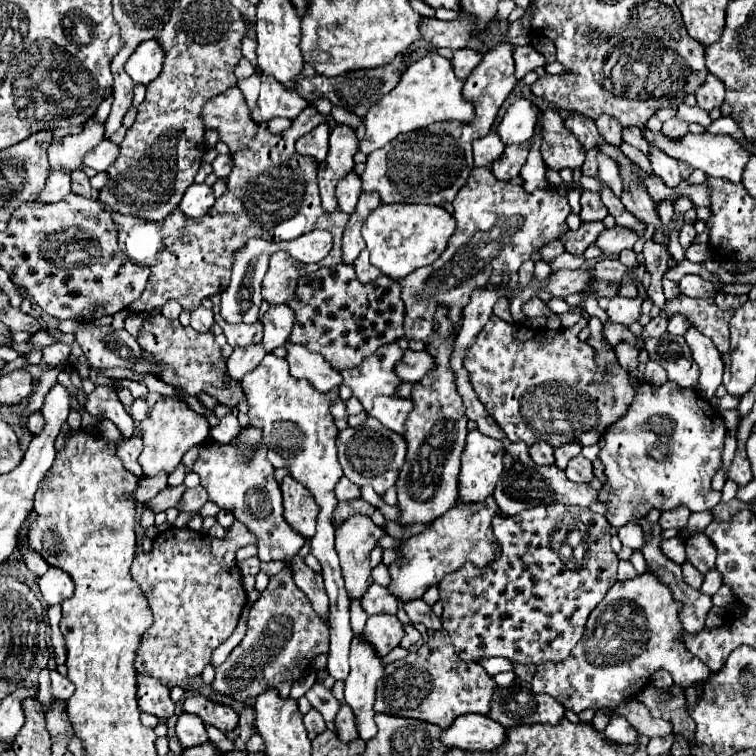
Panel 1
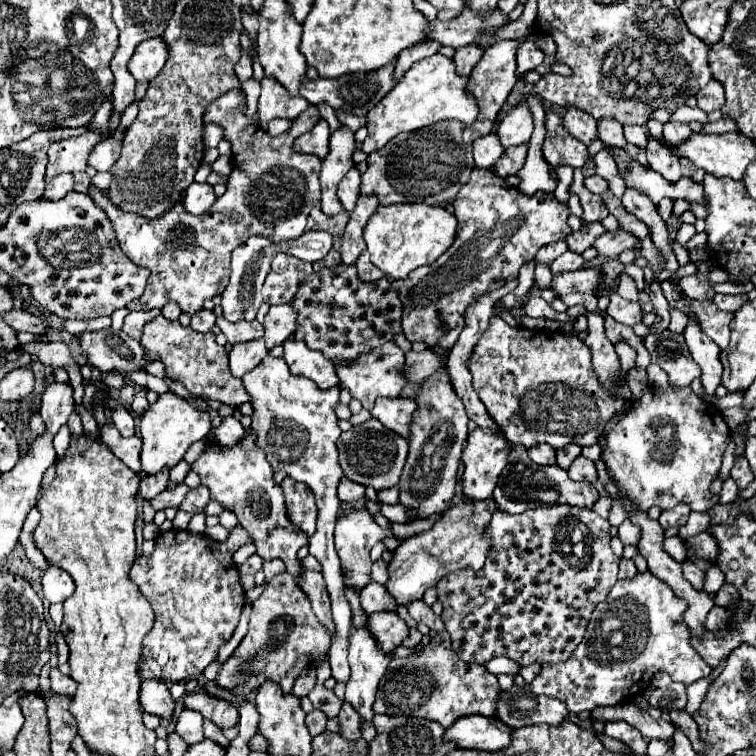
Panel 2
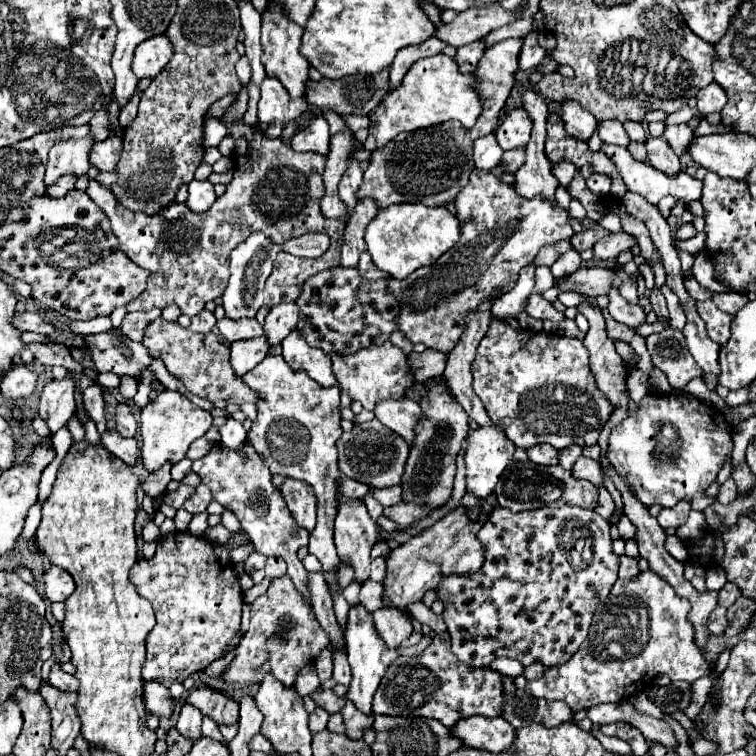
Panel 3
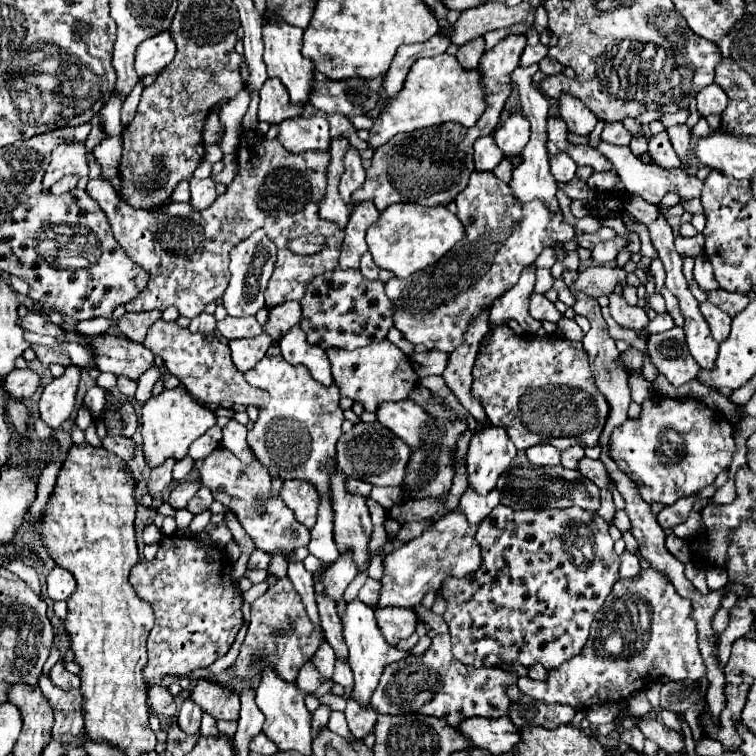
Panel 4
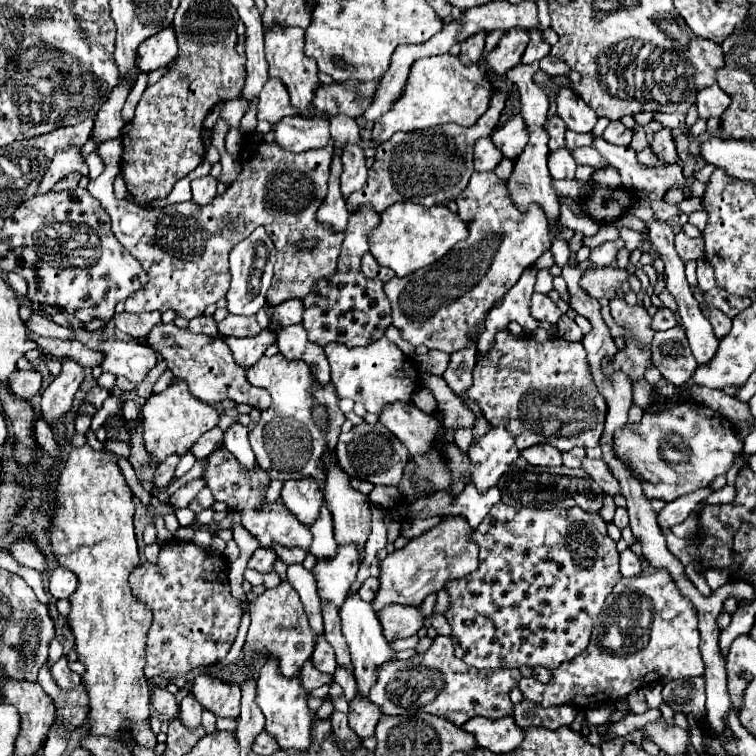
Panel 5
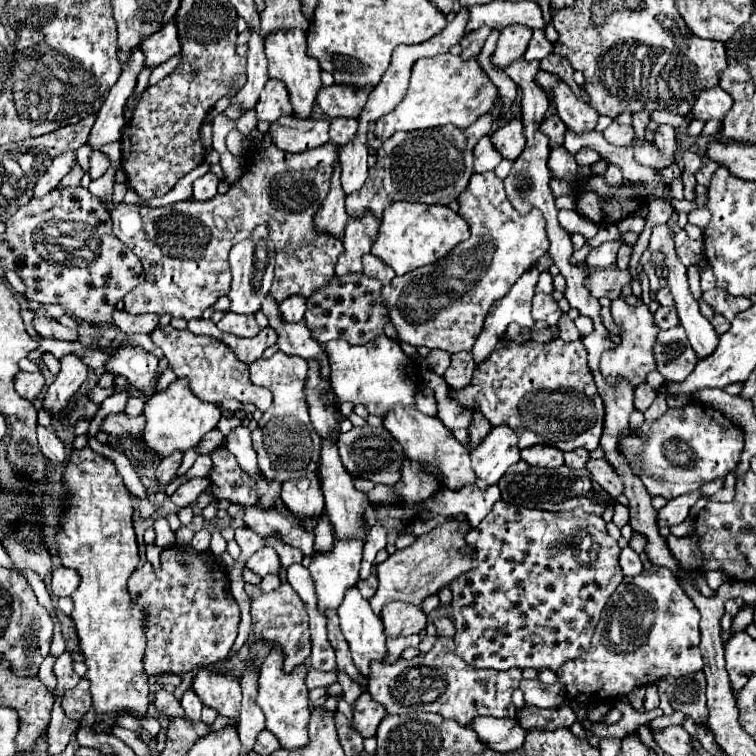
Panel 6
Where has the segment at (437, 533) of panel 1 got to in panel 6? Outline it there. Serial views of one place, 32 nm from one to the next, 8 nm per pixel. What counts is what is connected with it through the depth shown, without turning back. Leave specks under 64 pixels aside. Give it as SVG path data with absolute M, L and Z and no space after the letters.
M446 522L442 526L436 526L432 532L422 534L412 546L398 550L396 554L388 556L384 562L376 564L376 576L378 576L378 590L370 598L370 606L374 614L380 616L382 608L388 602L410 602L410 604L422 604L426 596L436 594L440 588L448 586L454 578L468 572L476 566L476 562L468 556L462 556L458 552L460 546L464 546L464 534L470 528L466 522Z

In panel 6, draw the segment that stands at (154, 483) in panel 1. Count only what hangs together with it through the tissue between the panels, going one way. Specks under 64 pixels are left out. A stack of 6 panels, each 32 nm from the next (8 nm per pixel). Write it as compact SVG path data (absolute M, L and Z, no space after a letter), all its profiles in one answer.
M176 450L174 454L160 460L160 464L156 468L156 478L158 478L160 484L168 484L172 478L176 478L176 470L182 464L182 456L184 456L184 452Z

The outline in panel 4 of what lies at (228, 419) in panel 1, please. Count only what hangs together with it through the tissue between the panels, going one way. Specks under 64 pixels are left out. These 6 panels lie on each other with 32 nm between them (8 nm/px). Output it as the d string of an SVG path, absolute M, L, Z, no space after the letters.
M232 420L232 422L222 430L222 434L224 434L222 446L228 448L232 454L236 454L242 464L254 462L254 454L252 454L248 442L246 442L246 434L248 434L246 426L242 426L242 424L238 424L236 420Z

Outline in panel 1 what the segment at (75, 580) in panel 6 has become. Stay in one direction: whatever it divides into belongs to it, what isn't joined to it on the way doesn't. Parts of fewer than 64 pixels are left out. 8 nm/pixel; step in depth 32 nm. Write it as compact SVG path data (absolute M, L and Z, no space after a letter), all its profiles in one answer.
M50 568L42 578L40 578L40 592L44 596L44 600L52 606L52 604L62 604L66 598L70 598L70 594L74 592L74 582L72 578L58 570L58 568Z

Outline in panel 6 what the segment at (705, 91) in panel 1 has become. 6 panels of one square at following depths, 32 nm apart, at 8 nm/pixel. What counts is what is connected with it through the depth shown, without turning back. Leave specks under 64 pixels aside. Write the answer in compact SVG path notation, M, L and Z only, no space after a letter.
M720 86L712 88L712 90L706 90L706 94L700 94L694 108L692 108L692 116L694 120L702 120L702 122L708 122L708 120L722 120L730 106L734 104L734 100L730 98L730 94L726 94Z

